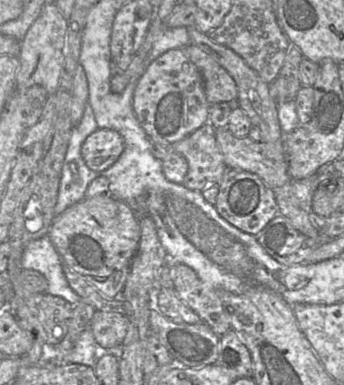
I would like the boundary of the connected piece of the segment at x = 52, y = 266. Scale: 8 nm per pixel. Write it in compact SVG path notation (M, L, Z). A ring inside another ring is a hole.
M49 236L30 241L22 254L21 267L41 273L47 280L47 294L58 296L73 306L80 297L70 287L63 271L63 262Z

